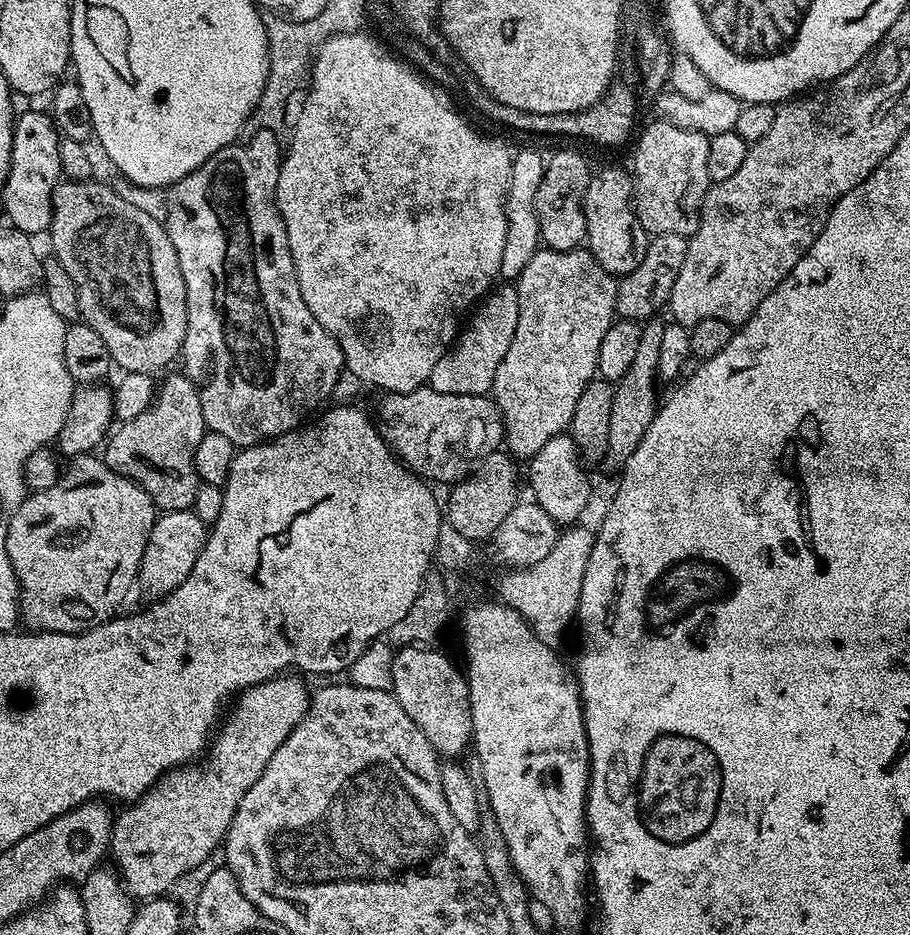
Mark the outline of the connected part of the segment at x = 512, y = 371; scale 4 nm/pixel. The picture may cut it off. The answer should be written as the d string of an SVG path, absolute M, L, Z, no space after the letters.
M584 246L561 252L541 247L526 262L526 270L514 284L518 294L518 330L514 330L510 350L506 350L506 358L498 365L498 374L494 374L490 393L504 419L504 444L513 457L536 456L550 438L561 435L571 425L582 390L597 375L598 346L602 346L606 330L617 319L617 283L617 277L602 270Z

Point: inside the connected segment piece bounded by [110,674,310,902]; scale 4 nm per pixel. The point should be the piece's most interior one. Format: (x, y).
(178, 822)

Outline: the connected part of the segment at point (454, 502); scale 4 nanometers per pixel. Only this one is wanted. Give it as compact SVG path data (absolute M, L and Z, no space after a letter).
M507 451L491 452L464 479L451 485L449 492L452 493L448 496L448 504L446 500L446 522L454 526L454 530L458 530L462 538L473 542L491 541L498 526L506 522L506 514L510 514L510 510L514 510L518 502L515 463L517 461Z

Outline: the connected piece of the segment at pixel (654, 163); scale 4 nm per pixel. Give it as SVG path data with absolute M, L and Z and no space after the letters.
M656 118L641 134L630 172L634 177L636 216L649 234L678 234L689 238L695 234L700 221L700 203L710 187L706 170L709 155L708 137L663 118Z

